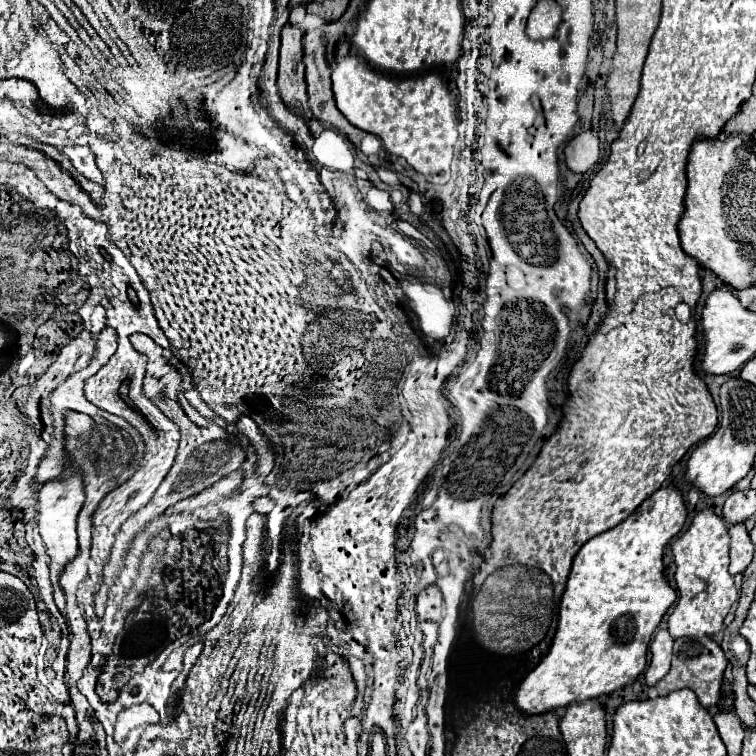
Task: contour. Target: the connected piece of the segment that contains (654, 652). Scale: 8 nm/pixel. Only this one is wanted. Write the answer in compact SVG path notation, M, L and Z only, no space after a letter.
M657 630L653 642L651 642L651 664L645 672L645 684L655 686L667 672L671 662L671 648L673 638L667 630Z

